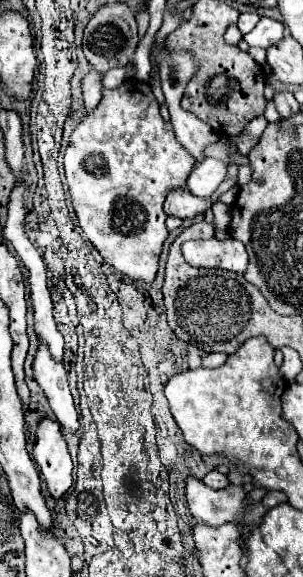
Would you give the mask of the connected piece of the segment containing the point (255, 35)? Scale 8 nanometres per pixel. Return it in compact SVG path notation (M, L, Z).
M261 18L259 24L243 36L243 40L249 46L259 46L259 48L269 48L281 40L283 34L283 22L277 22L273 18Z

